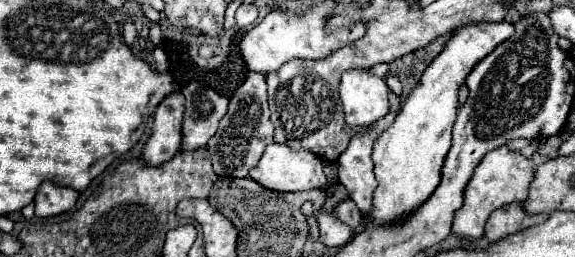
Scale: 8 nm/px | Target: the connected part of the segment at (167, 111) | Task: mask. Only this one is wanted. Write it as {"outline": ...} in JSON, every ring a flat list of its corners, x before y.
{"outline":[[181,91,169,93,155,109,153,133,139,157,145,165,161,165,173,159,181,147,181,117,185,97]]}

